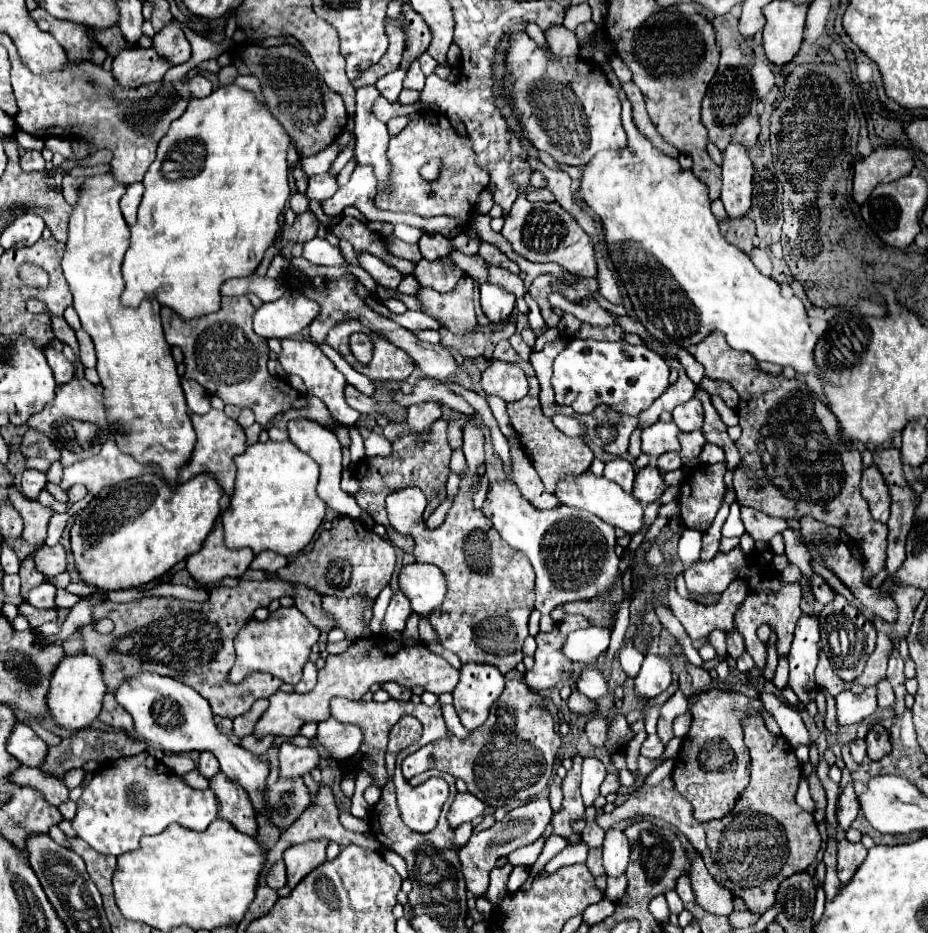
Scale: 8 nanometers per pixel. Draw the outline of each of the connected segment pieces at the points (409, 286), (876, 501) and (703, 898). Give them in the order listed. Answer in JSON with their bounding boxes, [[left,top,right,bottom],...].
[[397,275,420,296],[861,465,889,523],[689,853,733,916]]

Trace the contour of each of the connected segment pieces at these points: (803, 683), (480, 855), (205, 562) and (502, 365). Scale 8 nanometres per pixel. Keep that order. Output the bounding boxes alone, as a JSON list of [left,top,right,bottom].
[[789,613,819,719],[459,797,551,897],[187,521,253,583],[481,359,529,401]]

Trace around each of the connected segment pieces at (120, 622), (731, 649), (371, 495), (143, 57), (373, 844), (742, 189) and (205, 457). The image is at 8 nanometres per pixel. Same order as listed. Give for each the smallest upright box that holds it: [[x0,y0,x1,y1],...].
[[81,579,295,719],[727,627,745,659],[353,419,451,553],[113,45,171,87],[267,785,379,869],[721,143,753,217],[177,409,247,495]]

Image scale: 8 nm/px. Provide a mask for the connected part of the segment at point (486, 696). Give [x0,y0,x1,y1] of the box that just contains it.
[453,663,505,731]

